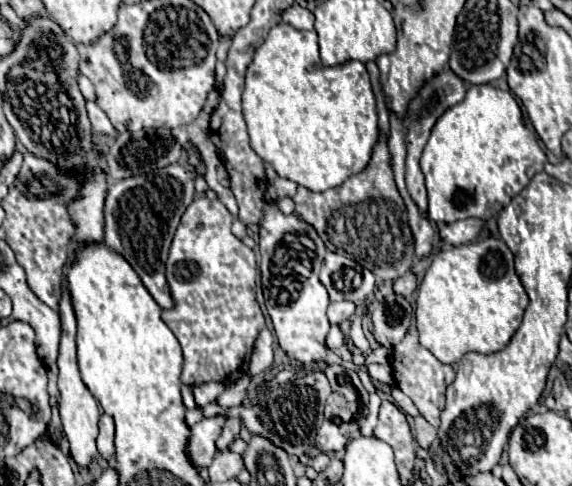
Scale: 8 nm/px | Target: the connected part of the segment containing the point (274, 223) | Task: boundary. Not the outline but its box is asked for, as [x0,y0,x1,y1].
[259,203,325,257]

